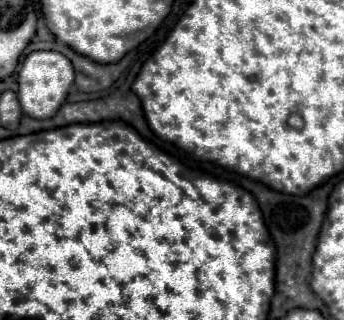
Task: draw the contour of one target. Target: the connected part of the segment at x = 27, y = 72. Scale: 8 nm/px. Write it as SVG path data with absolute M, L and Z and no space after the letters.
M31 52L29 56L25 56L21 70L19 70L19 102L25 114L33 116L33 118L53 118L61 104L65 102L69 88L73 84L75 72L71 66L71 60L65 58L59 52Z

